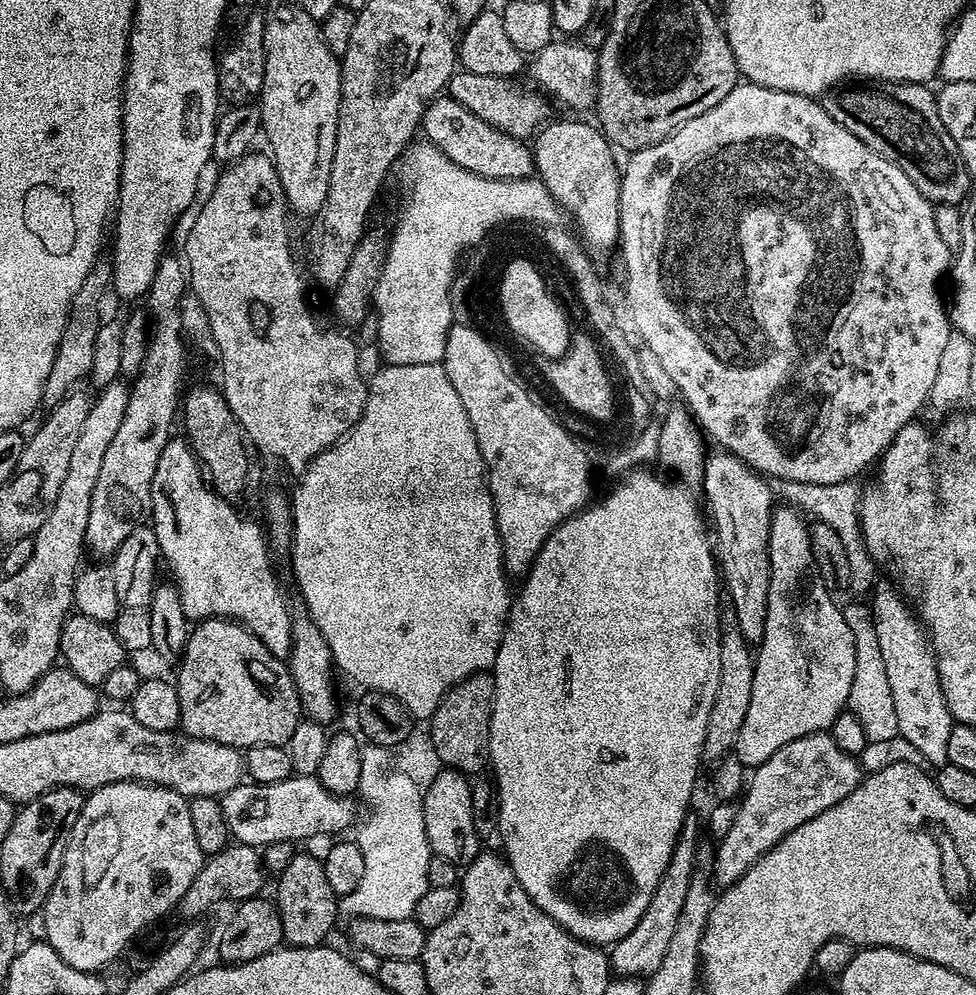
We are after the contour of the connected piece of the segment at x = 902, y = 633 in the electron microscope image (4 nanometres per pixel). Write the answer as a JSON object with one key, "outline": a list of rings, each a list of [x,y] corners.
{"outline":[[[880,582],[875,585],[870,596],[870,607],[883,664],[886,665],[887,681],[890,682],[890,691],[893,694],[895,713],[898,714],[899,739],[905,740],[921,756],[919,759],[925,765],[946,764],[946,746],[954,721],[942,694],[936,656],[917,613],[908,609],[909,601],[889,584]]]}

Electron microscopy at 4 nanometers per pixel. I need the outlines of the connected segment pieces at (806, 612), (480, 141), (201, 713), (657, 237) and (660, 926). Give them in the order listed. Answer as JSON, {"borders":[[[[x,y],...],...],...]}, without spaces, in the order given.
{"borders":[[[[780,506],[772,513],[770,522],[770,542],[768,543],[768,553],[770,554],[770,586],[768,587],[768,609],[766,610],[766,626],[764,627],[764,636],[760,640],[758,647],[754,652],[756,665],[754,666],[754,691],[750,694],[750,706],[746,710],[746,718],[742,722],[742,730],[738,730],[738,742],[736,743],[734,754],[744,763],[745,769],[755,770],[770,754],[774,754],[782,746],[794,742],[803,736],[809,736],[815,732],[828,732],[832,727],[834,718],[845,711],[848,699],[850,698],[850,688],[853,685],[855,668],[855,650],[854,636],[850,634],[849,627],[841,612],[841,605],[835,604],[833,593],[822,582],[822,578],[816,569],[814,554],[810,550],[810,528],[806,523],[805,517],[793,507]]],[[[441,94],[428,103],[422,121],[422,132],[425,132],[427,143],[433,144],[450,162],[482,174],[495,180],[527,180],[534,172],[534,152],[523,140],[516,140],[510,134],[482,122],[478,114],[466,110],[447,94]]],[[[201,620],[189,631],[184,655],[178,661],[180,673],[174,676],[180,703],[180,728],[187,736],[210,742],[224,743],[228,747],[247,750],[254,746],[287,745],[294,726],[302,719],[300,695],[292,681],[287,663],[270,654],[254,634],[235,620]]],[[[738,82],[738,83],[736,83],[736,85],[735,85],[735,86],[734,86],[734,90],[730,90],[730,94],[726,94],[726,98],[722,98],[722,102],[718,102],[718,106],[714,106],[714,107],[713,107],[713,108],[711,108],[711,109],[710,109],[710,110],[706,110],[706,114],[698,114],[698,118],[690,118],[690,122],[686,122],[686,123],[685,123],[685,124],[683,124],[683,125],[682,125],[682,127],[680,127],[680,128],[679,128],[679,129],[678,129],[678,131],[676,131],[676,132],[674,132],[674,133],[672,133],[672,135],[670,135],[670,136],[668,136],[668,137],[666,137],[666,138],[665,138],[665,139],[664,139],[664,140],[663,140],[663,141],[662,141],[662,142],[658,142],[658,143],[657,143],[657,144],[655,144],[655,145],[654,145],[654,146],[650,146],[650,147],[649,147],[649,148],[643,148],[643,150],[641,150],[641,152],[633,152],[633,153],[631,153],[631,155],[629,155],[629,156],[628,156],[628,157],[627,157],[627,159],[628,159],[628,165],[626,165],[626,166],[625,166],[625,165],[623,165],[623,168],[622,168],[622,171],[621,171],[621,173],[620,173],[620,239],[619,239],[619,241],[618,241],[618,252],[621,252],[621,254],[622,254],[622,255],[624,255],[624,276],[625,276],[625,278],[626,278],[626,279],[628,279],[628,308],[629,308],[629,310],[630,310],[630,311],[632,311],[632,324],[633,324],[633,326],[634,326],[634,327],[636,327],[636,332],[637,332],[637,334],[638,334],[638,335],[640,335],[640,336],[641,336],[641,338],[642,338],[642,339],[644,339],[644,345],[643,345],[643,347],[644,347],[644,348],[645,348],[645,349],[647,349],[647,351],[650,351],[650,352],[652,352],[652,353],[653,353],[653,354],[654,354],[654,358],[658,358],[658,362],[662,362],[662,367],[664,367],[664,369],[665,369],[665,370],[666,370],[666,374],[670,374],[670,378],[671,378],[671,379],[672,379],[672,381],[673,381],[673,382],[674,382],[674,386],[675,386],[675,387],[676,387],[676,391],[677,391],[677,393],[679,393],[679,395],[680,395],[680,396],[681,396],[681,397],[682,397],[682,396],[683,396],[683,395],[684,395],[684,400],[685,400],[685,401],[684,401],[684,400],[683,400],[683,403],[684,403],[684,404],[685,404],[685,405],[686,405],[686,407],[687,407],[687,409],[688,409],[688,411],[689,411],[689,412],[691,412],[691,413],[692,413],[692,415],[693,415],[693,417],[694,417],[694,419],[695,419],[695,421],[696,421],[696,423],[697,423],[697,424],[699,424],[699,425],[700,425],[700,427],[701,427],[701,429],[702,429],[702,431],[703,431],[703,433],[704,433],[704,435],[705,435],[705,437],[707,437],[707,439],[708,439],[708,440],[709,440],[709,441],[711,441],[711,443],[712,443],[712,440],[713,440],[713,442],[714,442],[714,443],[716,443],[716,446],[719,446],[719,447],[720,447],[720,448],[721,448],[721,449],[723,449],[723,451],[725,451],[725,452],[733,452],[733,454],[735,454],[735,455],[736,455],[736,456],[737,456],[737,457],[738,457],[738,458],[742,458],[742,459],[743,459],[743,460],[744,460],[744,461],[745,461],[745,462],[747,462],[747,464],[749,464],[749,466],[751,466],[751,468],[754,468],[754,469],[756,469],[756,471],[757,471],[757,472],[759,472],[759,473],[761,473],[761,474],[763,474],[763,475],[764,475],[764,476],[765,476],[765,477],[768,477],[768,478],[773,478],[773,477],[776,477],[776,478],[778,478],[778,479],[786,479],[786,480],[793,480],[793,481],[794,481],[794,482],[804,482],[804,483],[816,483],[816,484],[830,484],[830,483],[842,483],[842,482],[844,482],[844,481],[855,481],[855,480],[856,480],[856,479],[857,479],[857,477],[858,477],[858,476],[856,476],[856,475],[858,475],[858,474],[859,474],[859,472],[860,472],[860,471],[862,471],[862,470],[863,470],[863,468],[864,468],[864,467],[866,467],[866,466],[867,466],[867,464],[872,464],[872,465],[875,465],[875,464],[876,464],[876,463],[877,463],[877,461],[879,461],[879,459],[880,459],[880,457],[881,457],[881,456],[883,456],[883,455],[884,455],[884,452],[885,452],[885,450],[886,450],[886,449],[887,449],[887,448],[888,448],[888,447],[889,447],[889,446],[890,446],[890,442],[891,442],[891,441],[892,441],[892,440],[893,440],[893,438],[894,438],[894,437],[895,437],[895,436],[896,436],[896,435],[897,435],[897,434],[898,434],[898,430],[902,430],[902,426],[906,426],[906,425],[907,425],[907,424],[910,424],[910,423],[913,423],[913,421],[915,421],[915,420],[916,420],[916,419],[917,419],[917,417],[919,417],[919,416],[916,416],[916,415],[918,415],[918,414],[919,414],[919,412],[920,412],[920,407],[922,407],[922,406],[923,406],[923,404],[925,404],[925,405],[927,405],[927,404],[928,404],[928,403],[929,403],[929,400],[930,400],[930,397],[931,397],[931,394],[932,394],[932,387],[933,387],[933,386],[934,386],[934,378],[938,378],[938,362],[939,362],[939,361],[940,361],[940,360],[941,360],[941,359],[942,359],[942,350],[946,350],[946,338],[947,338],[947,337],[948,337],[948,336],[949,336],[949,335],[950,335],[950,316],[949,316],[949,313],[948,313],[948,312],[947,312],[947,311],[946,311],[946,304],[945,304],[945,301],[944,301],[944,304],[943,304],[943,302],[942,302],[942,298],[941,298],[941,296],[940,296],[940,288],[939,288],[939,284],[940,284],[940,280],[941,280],[941,278],[942,278],[942,276],[943,276],[943,274],[944,274],[944,277],[945,277],[945,274],[946,274],[946,273],[947,273],[947,270],[948,270],[948,269],[949,269],[949,266],[950,266],[950,265],[951,265],[951,262],[952,262],[952,253],[951,253],[951,252],[950,252],[950,250],[949,250],[949,248],[948,248],[948,247],[946,247],[946,246],[945,246],[945,245],[943,245],[943,241],[942,241],[942,238],[941,238],[941,237],[939,237],[939,233],[938,233],[938,230],[937,230],[937,229],[935,229],[935,223],[934,223],[934,214],[933,214],[933,210],[934,210],[934,206],[933,206],[933,204],[932,204],[932,202],[931,202],[931,201],[928,201],[928,199],[926,199],[926,198],[925,198],[925,196],[924,196],[924,195],[922,195],[922,193],[921,193],[921,191],[920,191],[920,190],[918,190],[918,188],[917,188],[917,187],[916,187],[916,186],[914,186],[914,182],[912,182],[912,181],[911,181],[911,180],[910,180],[910,178],[907,178],[907,176],[906,176],[906,174],[904,174],[904,173],[903,173],[903,172],[902,172],[902,170],[899,170],[899,168],[898,168],[898,166],[897,166],[897,164],[896,164],[896,163],[891,163],[891,162],[889,162],[889,160],[888,160],[888,159],[884,159],[884,158],[882,158],[882,156],[881,156],[881,155],[878,155],[878,154],[877,154],[877,152],[876,152],[876,151],[874,151],[874,150],[870,150],[870,148],[869,148],[869,147],[868,147],[868,146],[866,146],[866,144],[865,144],[865,143],[864,143],[864,142],[862,142],[862,140],[861,140],[861,139],[858,139],[858,138],[854,138],[854,134],[850,134],[850,130],[846,130],[846,126],[838,126],[838,122],[834,122],[834,118],[830,118],[830,114],[826,114],[826,110],[825,110],[825,109],[824,109],[824,106],[823,106],[823,103],[821,103],[821,101],[820,101],[820,100],[819,100],[819,99],[816,99],[816,98],[813,98],[813,97],[811,97],[811,96],[803,96],[803,95],[802,95],[802,94],[794,94],[794,93],[793,93],[793,92],[783,92],[783,91],[782,91],[782,90],[774,90],[774,89],[773,89],[773,88],[767,88],[767,87],[766,87],[766,86],[758,86],[758,85],[757,85],[757,84],[749,84],[749,83],[747,83],[747,82]]],[[[695,819],[684,821],[682,830],[674,846],[674,854],[670,854],[670,862],[658,878],[658,890],[650,898],[650,906],[646,906],[646,914],[622,938],[610,948],[610,968],[617,977],[649,978],[662,966],[662,958],[669,949],[670,938],[674,935],[674,926],[678,923],[678,916],[682,912],[683,899],[686,890],[691,886],[691,880],[698,872],[696,867],[696,824]]]]}

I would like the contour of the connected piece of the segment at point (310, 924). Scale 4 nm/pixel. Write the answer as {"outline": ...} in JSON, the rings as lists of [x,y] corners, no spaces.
{"outline":[[[297,851],[286,868],[278,873],[278,880],[280,885],[276,888],[274,903],[282,918],[284,944],[294,948],[321,947],[338,917],[338,898],[334,890],[330,890],[321,857]]]}

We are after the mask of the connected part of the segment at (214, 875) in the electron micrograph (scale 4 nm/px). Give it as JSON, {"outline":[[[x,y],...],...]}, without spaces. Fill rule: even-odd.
{"outline":[[[239,842],[229,843],[218,854],[207,857],[203,866],[198,870],[194,882],[190,882],[190,890],[181,898],[178,912],[185,916],[185,921],[196,922],[201,919],[203,912],[211,910],[215,904],[223,900],[239,902],[250,900],[261,895],[264,888],[264,876],[266,877],[265,864],[261,853],[250,844]]]}

